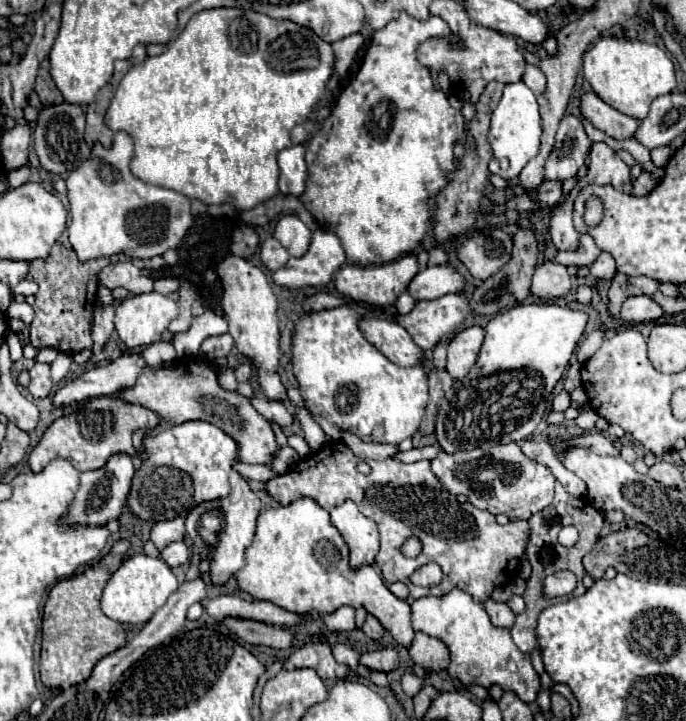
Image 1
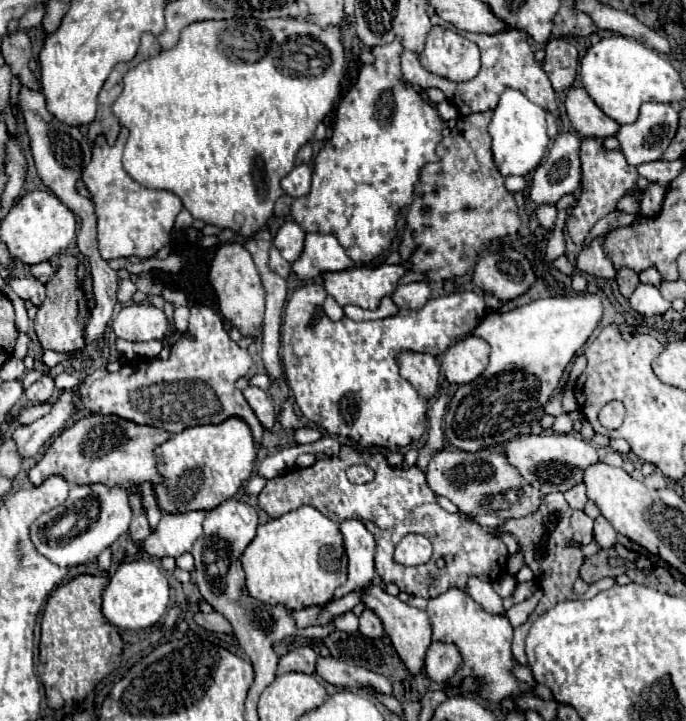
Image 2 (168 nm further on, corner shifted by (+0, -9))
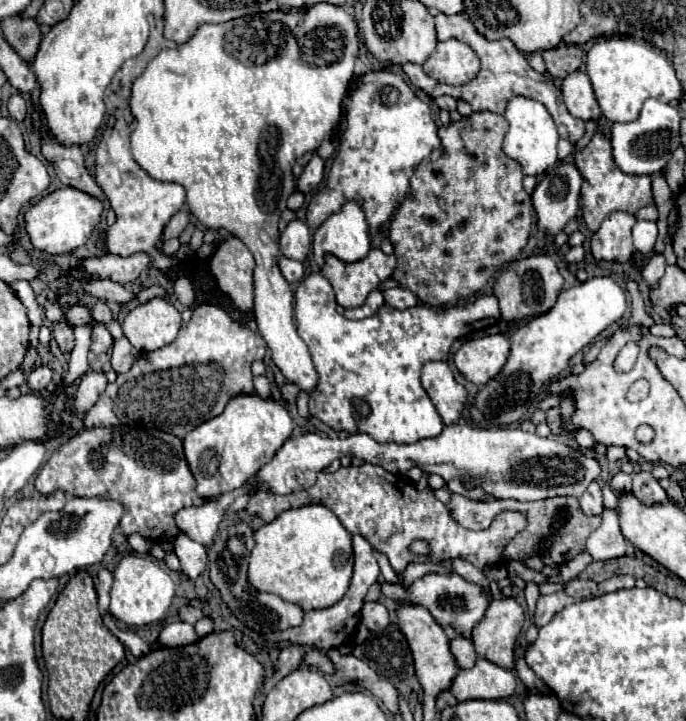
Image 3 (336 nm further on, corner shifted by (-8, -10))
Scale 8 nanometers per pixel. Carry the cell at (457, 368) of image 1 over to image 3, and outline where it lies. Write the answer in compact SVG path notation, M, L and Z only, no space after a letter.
M489 335L481 339L469 339L455 353L457 369L475 385L485 385L497 377L509 357L509 339L499 335Z

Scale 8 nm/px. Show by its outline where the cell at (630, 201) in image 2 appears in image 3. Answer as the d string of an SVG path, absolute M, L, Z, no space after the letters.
M611 213L605 217L601 227L593 233L591 253L595 259L603 261L619 261L625 263L637 251L631 239L631 227L635 225L635 217L629 213Z

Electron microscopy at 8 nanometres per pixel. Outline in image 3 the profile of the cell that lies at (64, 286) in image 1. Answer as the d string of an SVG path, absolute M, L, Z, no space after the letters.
M63 321L63 323L53 323L53 337L59 343L59 347L63 351L71 351L75 345L75 337L73 337L73 329Z

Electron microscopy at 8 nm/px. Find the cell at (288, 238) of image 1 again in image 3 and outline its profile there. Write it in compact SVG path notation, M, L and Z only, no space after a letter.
M301 219L291 221L285 227L285 231L281 233L279 247L285 257L295 259L295 261L303 261L311 249L311 233L309 233L307 225Z

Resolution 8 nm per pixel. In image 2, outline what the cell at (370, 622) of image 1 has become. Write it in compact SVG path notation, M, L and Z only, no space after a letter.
M365 610L359 616L359 632L367 638L377 640L377 638L383 638L383 624L371 610Z

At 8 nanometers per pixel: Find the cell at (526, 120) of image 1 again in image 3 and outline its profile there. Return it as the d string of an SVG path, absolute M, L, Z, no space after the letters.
M515 97L507 105L505 119L509 123L509 131L505 137L503 151L511 159L521 163L525 175L541 175L541 173L545 173L545 169L549 169L557 163L559 133L557 133L557 127L543 103L527 99L527 97Z

